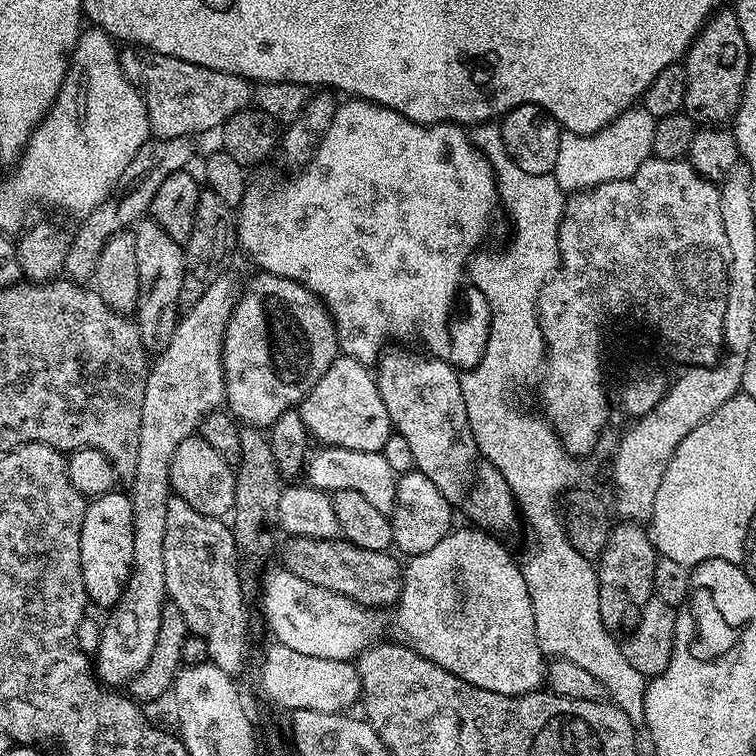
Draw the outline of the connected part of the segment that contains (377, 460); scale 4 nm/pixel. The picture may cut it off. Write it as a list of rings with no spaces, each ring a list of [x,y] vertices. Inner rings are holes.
[[[320,446],[309,455],[306,461],[307,483],[314,488],[331,494],[338,490],[358,490],[362,498],[372,503],[382,514],[391,517],[396,505],[396,482],[398,473],[390,470],[383,452],[367,452],[366,450],[346,450],[345,448],[329,448]]]

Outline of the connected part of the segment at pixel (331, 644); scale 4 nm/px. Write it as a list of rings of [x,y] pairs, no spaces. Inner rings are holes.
[[[276,566],[265,574],[260,604],[264,607],[265,622],[276,635],[273,636],[275,643],[290,646],[298,654],[310,654],[310,658],[351,661],[381,639],[380,624],[373,609],[364,608],[334,590],[314,586],[314,582],[298,578],[298,574],[283,566]]]

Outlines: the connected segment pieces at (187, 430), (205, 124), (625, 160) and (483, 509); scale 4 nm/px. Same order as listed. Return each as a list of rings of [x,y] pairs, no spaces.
[[[231,274],[216,279],[198,298],[198,302],[187,305],[188,312],[176,321],[176,329],[170,342],[151,361],[146,378],[146,394],[142,398],[142,426],[138,434],[138,471],[130,481],[130,499],[132,501],[132,521],[134,522],[134,558],[132,573],[124,583],[120,601],[107,613],[108,621],[103,621],[100,629],[100,645],[94,653],[94,671],[101,681],[108,686],[127,685],[135,678],[154,654],[154,642],[158,640],[158,626],[162,610],[166,603],[166,565],[162,559],[162,542],[166,542],[166,506],[168,497],[173,495],[170,482],[170,466],[174,450],[186,437],[193,435],[200,427],[200,421],[209,412],[215,412],[225,403],[224,399],[224,331],[228,319],[240,298],[241,281],[236,281]]]
[[[124,46],[118,55],[126,78],[144,98],[153,137],[195,138],[199,132],[219,129],[231,116],[253,103],[253,85],[240,76],[210,70],[206,66],[194,66],[194,62],[182,62],[182,58],[170,58],[149,48]]]
[[[633,106],[592,136],[575,136],[572,132],[561,131],[558,162],[554,162],[552,171],[558,186],[564,193],[571,194],[611,180],[630,180],[652,156],[657,121],[657,117],[650,115],[643,106]]]
[[[392,346],[381,352],[379,360],[374,365],[376,385],[382,394],[382,402],[386,402],[386,410],[392,419],[395,431],[406,438],[410,451],[414,453],[415,471],[426,474],[438,490],[452,505],[457,513],[469,516],[475,527],[493,534],[508,532],[518,524],[518,509],[512,491],[506,486],[502,474],[484,456],[480,455],[474,442],[474,434],[470,430],[470,422],[466,414],[466,398],[462,398],[460,385],[461,373],[455,372],[447,363],[447,359],[435,354],[425,354],[423,351],[411,352],[408,346]]]

